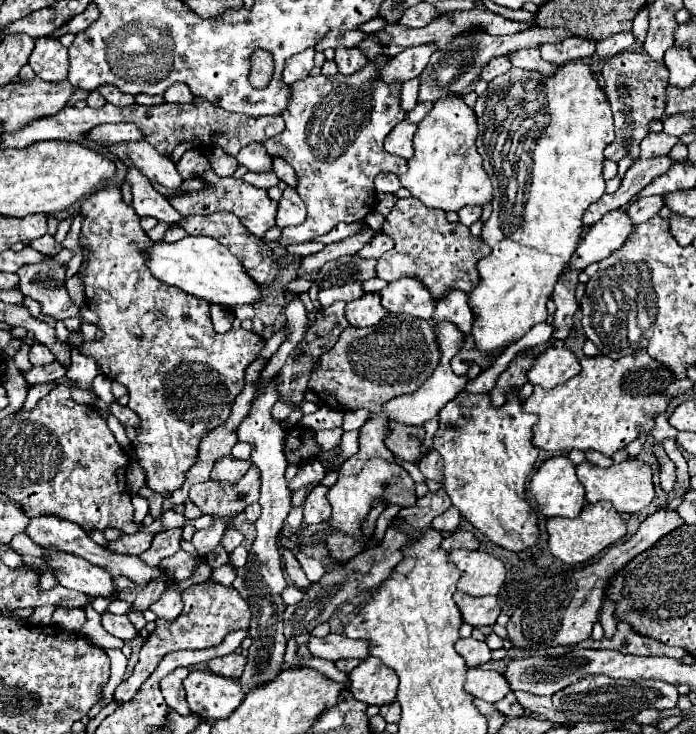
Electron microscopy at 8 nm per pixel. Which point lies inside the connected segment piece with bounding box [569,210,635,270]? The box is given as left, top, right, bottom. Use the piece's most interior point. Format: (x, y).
(608, 235)

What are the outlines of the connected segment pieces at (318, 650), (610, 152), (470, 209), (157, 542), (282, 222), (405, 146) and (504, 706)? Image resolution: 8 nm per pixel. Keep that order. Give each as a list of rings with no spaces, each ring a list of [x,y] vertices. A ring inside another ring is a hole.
[[[329,634],[327,638],[309,638],[307,642],[309,646],[309,652],[313,656],[319,656],[319,658],[327,658],[327,660],[341,660],[341,658],[359,658],[359,660],[365,660],[369,656],[367,648],[369,648],[369,642],[365,640],[351,640],[343,634]]]
[[[625,50],[623,54],[617,54],[615,58],[605,60],[601,70],[601,84],[609,98],[611,112],[615,118],[615,140],[603,150],[603,154],[607,160],[613,160],[613,162],[619,162],[623,156],[633,156],[633,160],[639,160],[639,144],[645,138],[645,134],[649,134],[649,122],[655,118],[661,118],[665,112],[665,104],[667,104],[665,92],[669,86],[667,66],[663,60],[653,60],[649,54],[641,50]]]
[[[465,206],[465,208],[463,208],[463,210],[459,210],[457,214],[459,214],[461,224],[471,226],[473,222],[477,222],[477,220],[481,218],[481,212],[483,212],[483,208],[481,208],[481,206]]]
[[[179,528],[167,530],[167,532],[159,532],[159,534],[153,538],[151,550],[143,552],[141,558],[143,558],[149,566],[161,568],[161,560],[173,556],[173,554],[179,550],[179,542],[181,542],[181,530],[179,530]]]
[[[287,188],[287,190],[283,192],[281,202],[279,202],[277,226],[279,226],[279,228],[287,228],[287,226],[301,224],[303,220],[305,220],[305,206],[303,206],[303,200],[299,198],[297,190]]]
[[[403,120],[399,122],[385,138],[385,150],[395,154],[395,156],[401,156],[401,158],[411,158],[413,156],[413,134],[417,130],[417,124],[409,122],[409,120]]]
[[[509,692],[507,698],[499,700],[499,702],[495,704],[495,708],[497,708],[501,714],[505,714],[507,718],[515,718],[515,716],[523,716],[523,714],[525,714],[523,706],[517,702],[517,698],[515,698],[513,692]]]

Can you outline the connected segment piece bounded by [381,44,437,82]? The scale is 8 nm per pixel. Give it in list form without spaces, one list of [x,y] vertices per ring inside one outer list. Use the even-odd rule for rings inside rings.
[[[433,44],[413,46],[413,48],[403,50],[395,58],[391,58],[387,66],[383,66],[383,70],[381,70],[383,82],[407,82],[411,78],[417,78],[423,72],[423,68],[427,66],[429,56],[435,50],[437,48]]]

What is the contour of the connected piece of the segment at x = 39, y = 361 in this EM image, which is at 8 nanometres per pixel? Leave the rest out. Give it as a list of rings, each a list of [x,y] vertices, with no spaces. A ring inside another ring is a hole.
[[[33,344],[31,350],[29,350],[29,362],[33,366],[45,366],[45,364],[51,364],[55,362],[55,356],[51,354],[51,350],[43,344]]]

